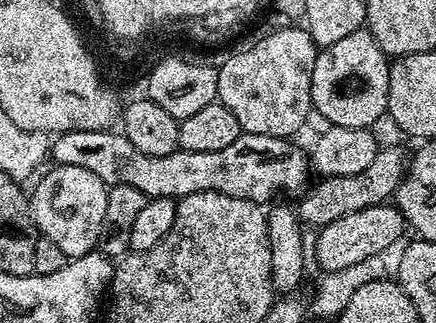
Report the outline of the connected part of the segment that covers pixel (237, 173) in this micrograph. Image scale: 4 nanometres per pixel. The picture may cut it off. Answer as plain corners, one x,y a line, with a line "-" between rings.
115,129
106,131
65,131
54,140
53,159
55,159
56,164
81,165
81,169
89,169
89,173
97,173
97,177
101,177
101,181
108,185
117,183
133,185
133,189
141,189
141,193
145,193
153,199
178,201
185,198
189,193
220,191
229,197
252,199
254,203
267,205
272,202
270,199
274,195
279,195
282,191
300,190
299,192
302,192
308,186
308,152
306,150
302,151
299,147
294,147
291,143
294,142
290,138
278,139
277,137
241,133
237,137
237,141
233,141
233,145
227,146
226,149
216,149
213,153
189,153
180,149
173,153
165,153
165,157
149,157
149,153
141,153
141,149
137,149
137,145
130,143
126,135

